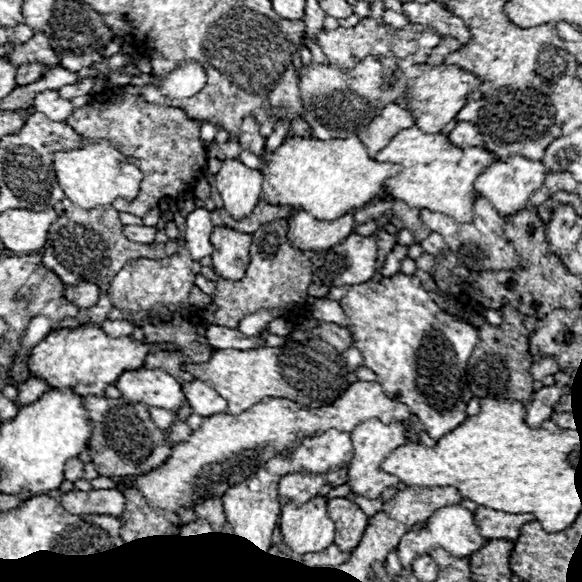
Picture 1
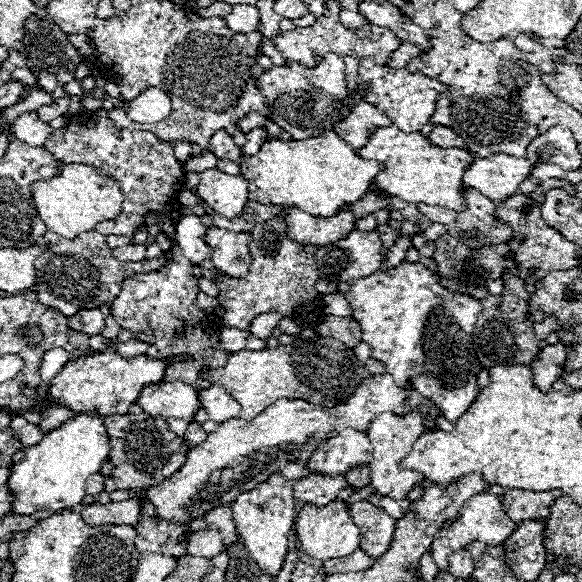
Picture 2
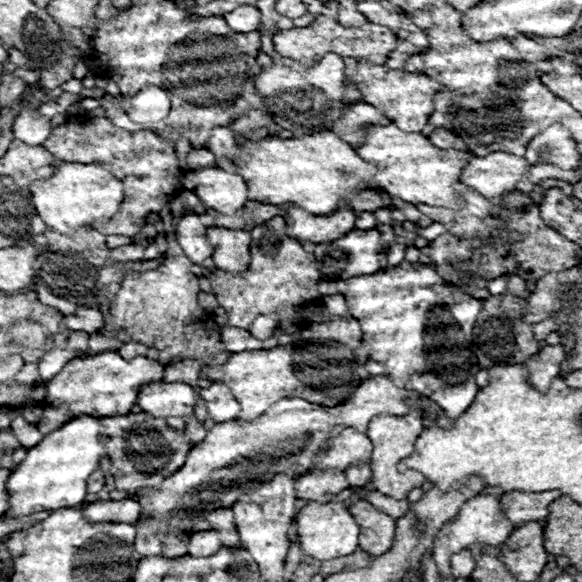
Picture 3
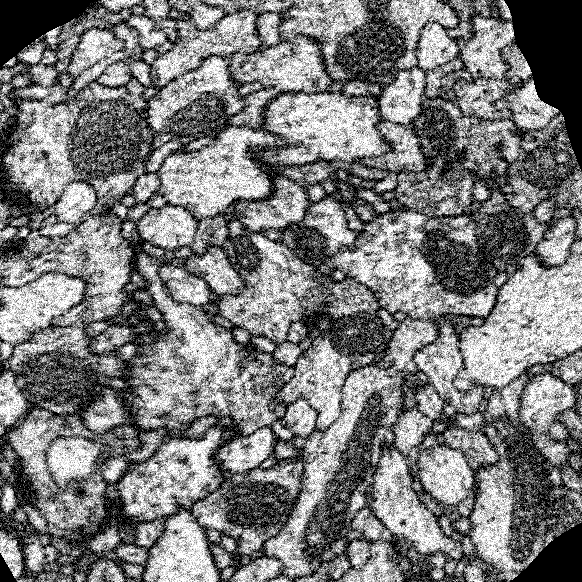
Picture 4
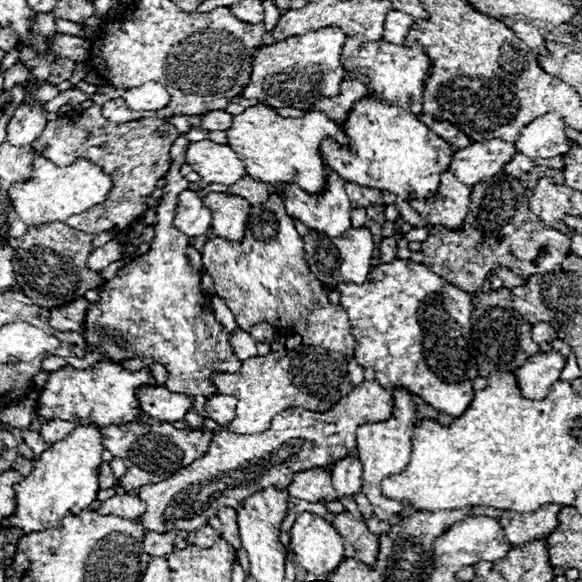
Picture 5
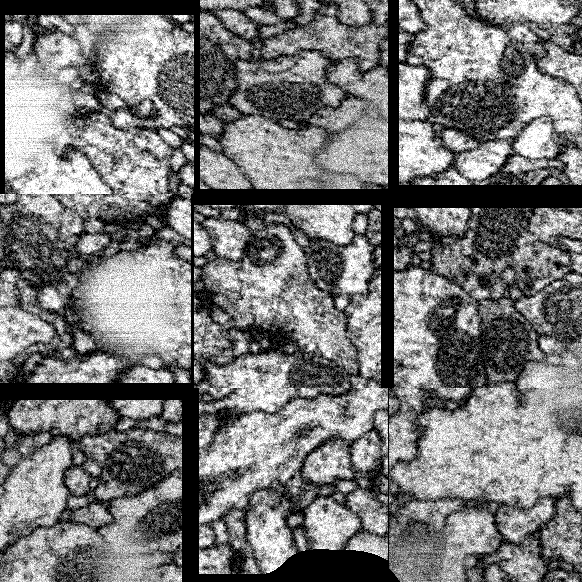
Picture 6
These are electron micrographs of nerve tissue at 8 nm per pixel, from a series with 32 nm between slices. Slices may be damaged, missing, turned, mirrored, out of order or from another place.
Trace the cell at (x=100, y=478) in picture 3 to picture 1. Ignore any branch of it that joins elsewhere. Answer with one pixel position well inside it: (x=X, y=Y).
(x=74, y=469)

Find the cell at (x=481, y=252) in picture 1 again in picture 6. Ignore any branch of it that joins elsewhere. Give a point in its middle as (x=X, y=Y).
(x=447, y=217)

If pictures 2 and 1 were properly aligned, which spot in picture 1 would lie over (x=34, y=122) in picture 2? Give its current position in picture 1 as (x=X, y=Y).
(x=56, y=98)

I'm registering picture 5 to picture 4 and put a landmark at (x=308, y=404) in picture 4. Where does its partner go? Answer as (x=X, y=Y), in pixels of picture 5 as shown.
(x=236, y=405)

